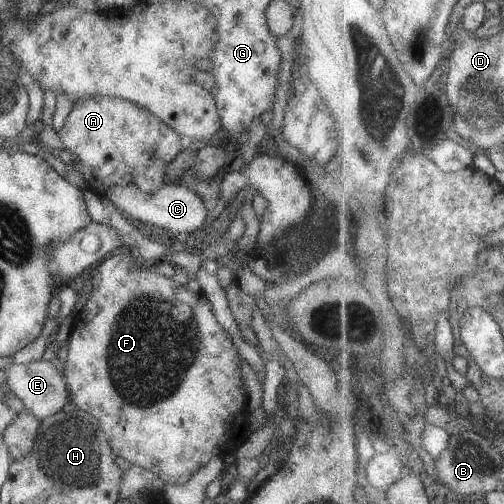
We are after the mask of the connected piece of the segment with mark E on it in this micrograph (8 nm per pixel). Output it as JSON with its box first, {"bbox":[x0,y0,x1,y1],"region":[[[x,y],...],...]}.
{"bbox":[3,359,70,420],"region":[[[41,359],[39,362],[30,362],[30,364],[16,364],[12,360],[11,364],[6,366],[3,371],[10,391],[24,403],[26,410],[38,420],[57,414],[70,402],[69,388],[63,372],[49,361]]]}

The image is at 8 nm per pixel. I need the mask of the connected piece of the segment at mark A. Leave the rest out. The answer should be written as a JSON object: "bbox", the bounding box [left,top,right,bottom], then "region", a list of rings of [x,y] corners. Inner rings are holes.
{"bbox":[58,95,182,195],"region":[[[109,95],[84,96],[74,102],[72,112],[58,137],[80,160],[87,189],[105,195],[114,186],[133,184],[144,193],[156,193],[166,185],[165,170],[182,151],[181,137],[147,109]]]}

